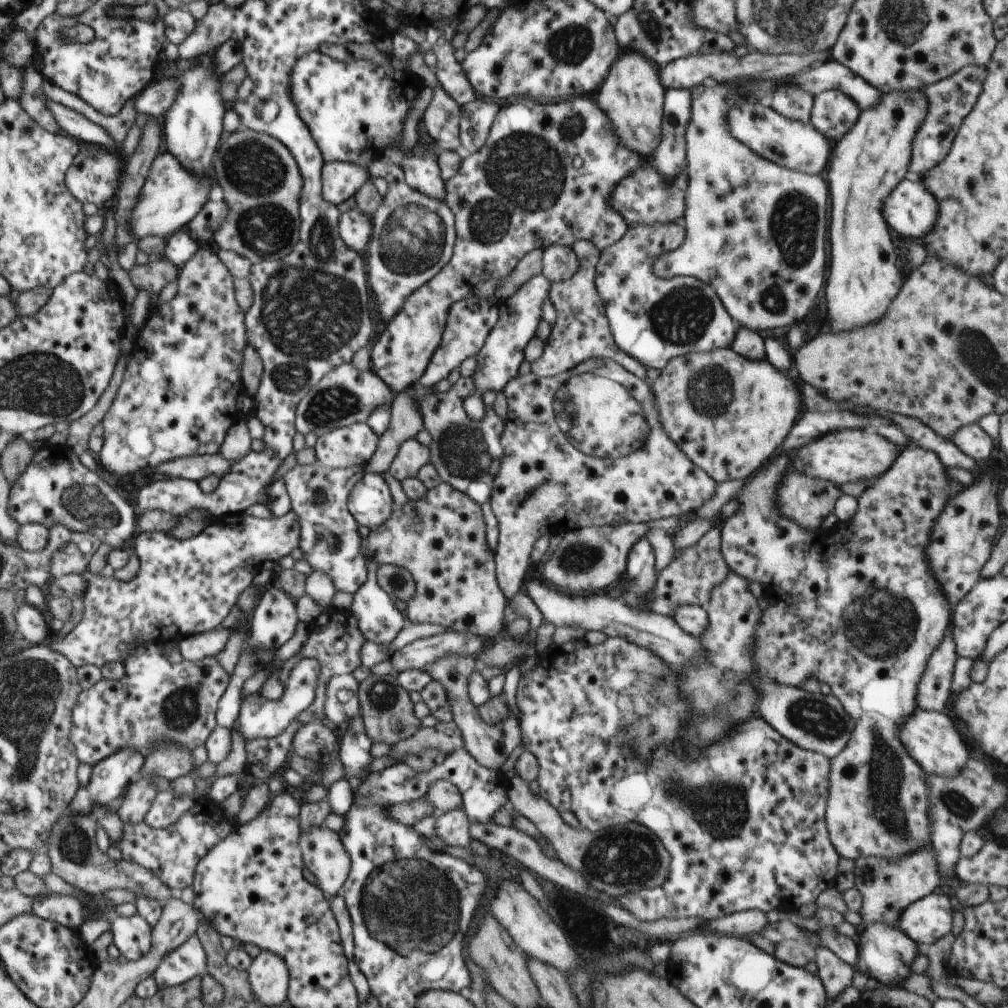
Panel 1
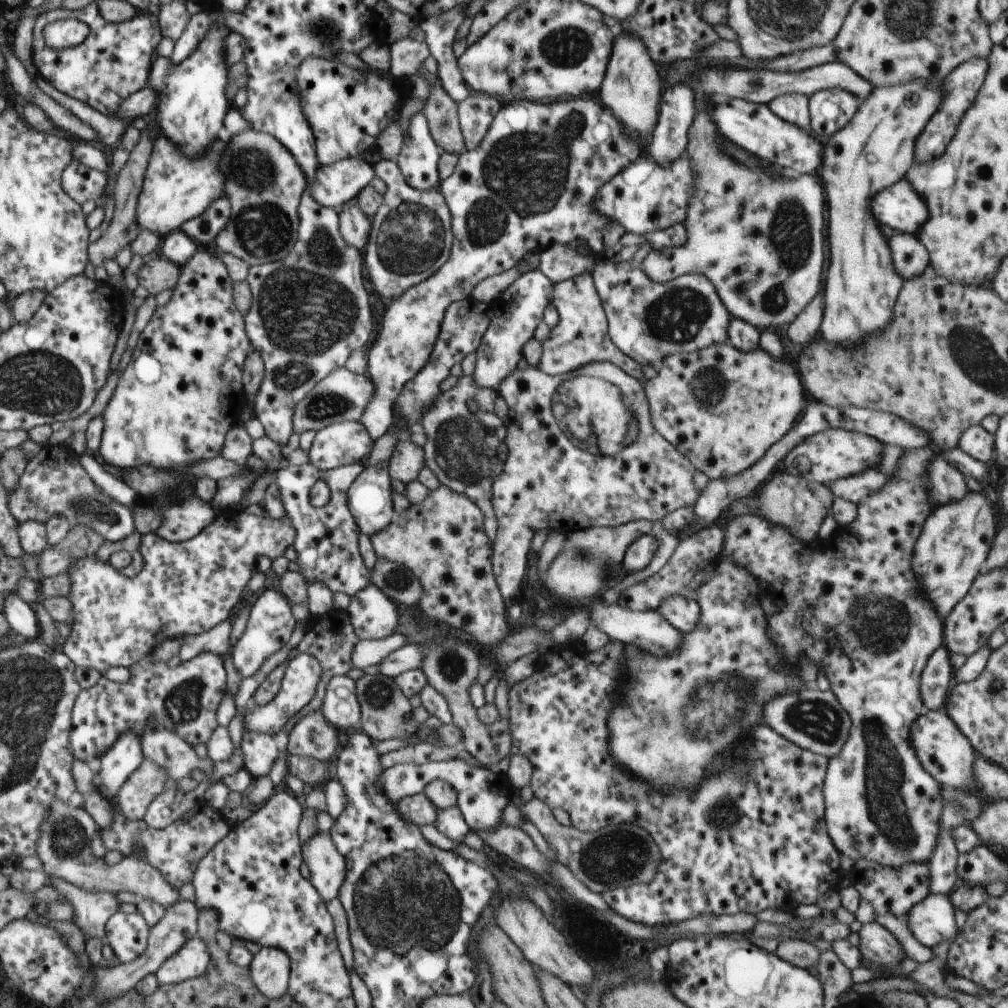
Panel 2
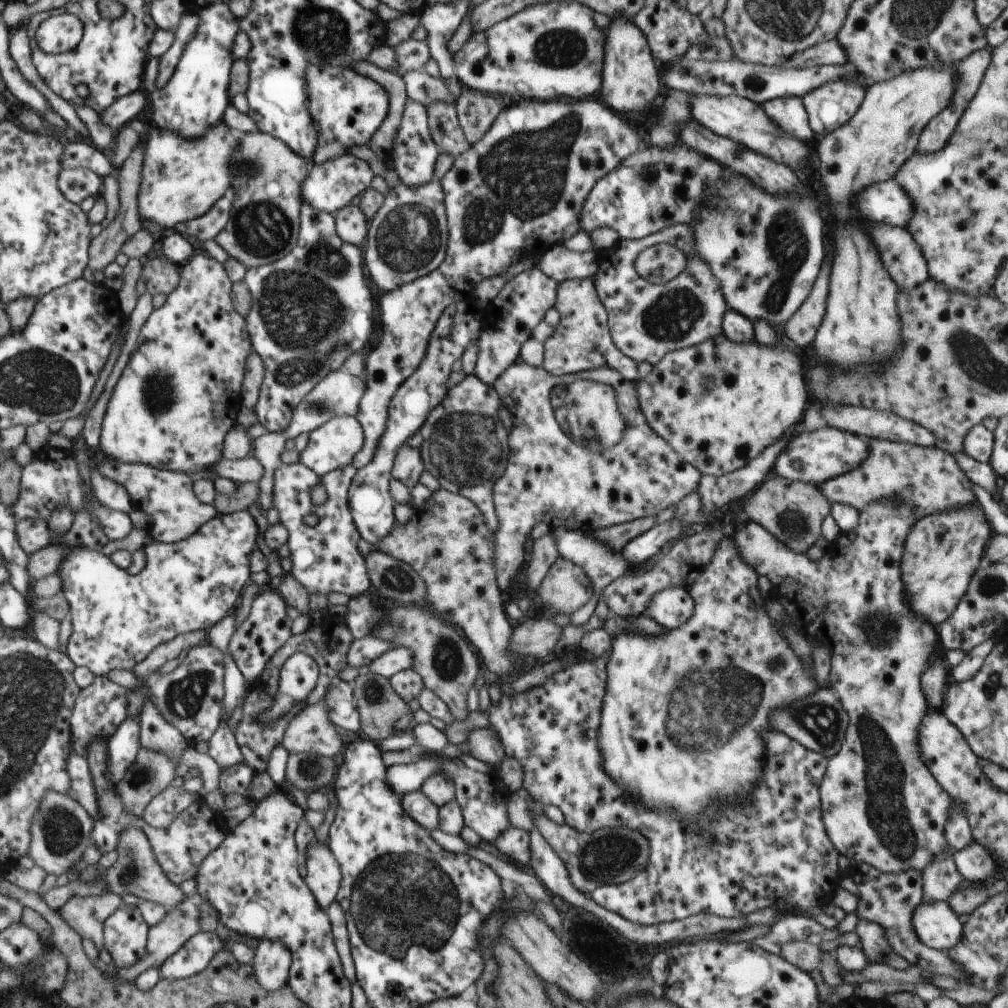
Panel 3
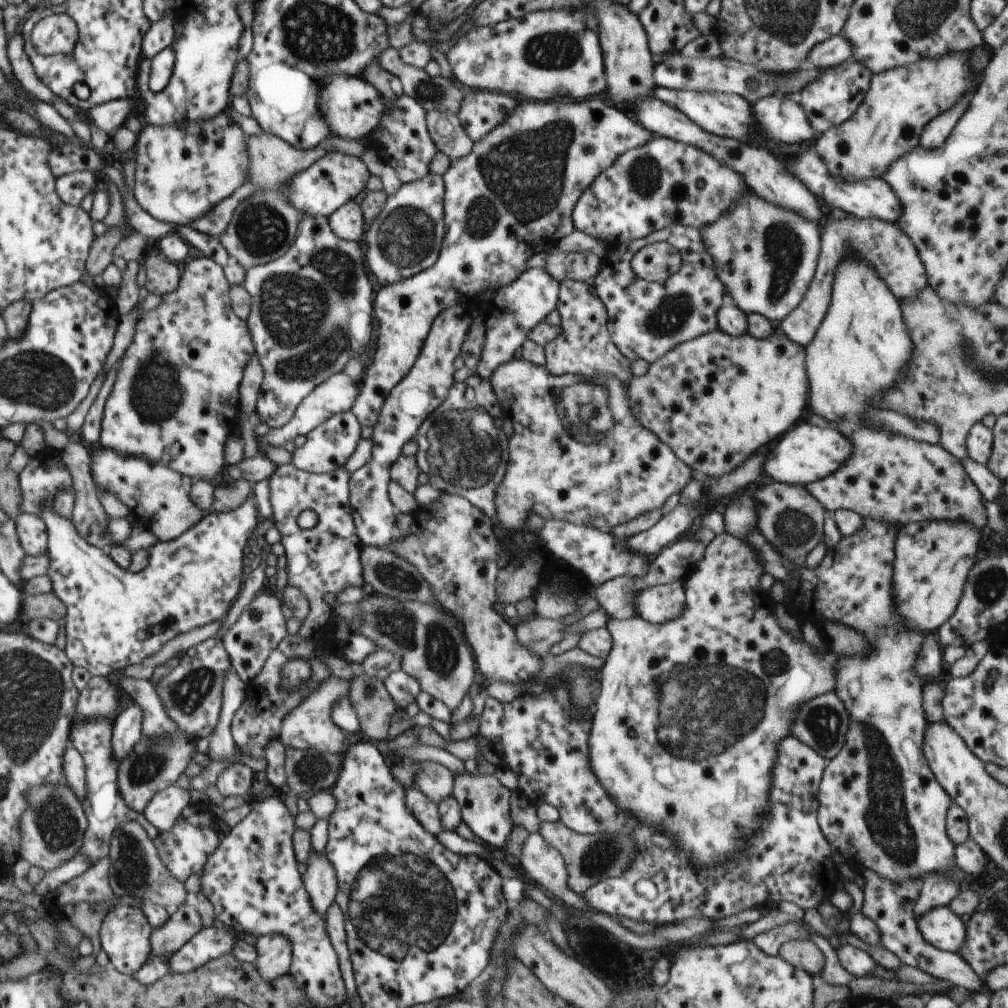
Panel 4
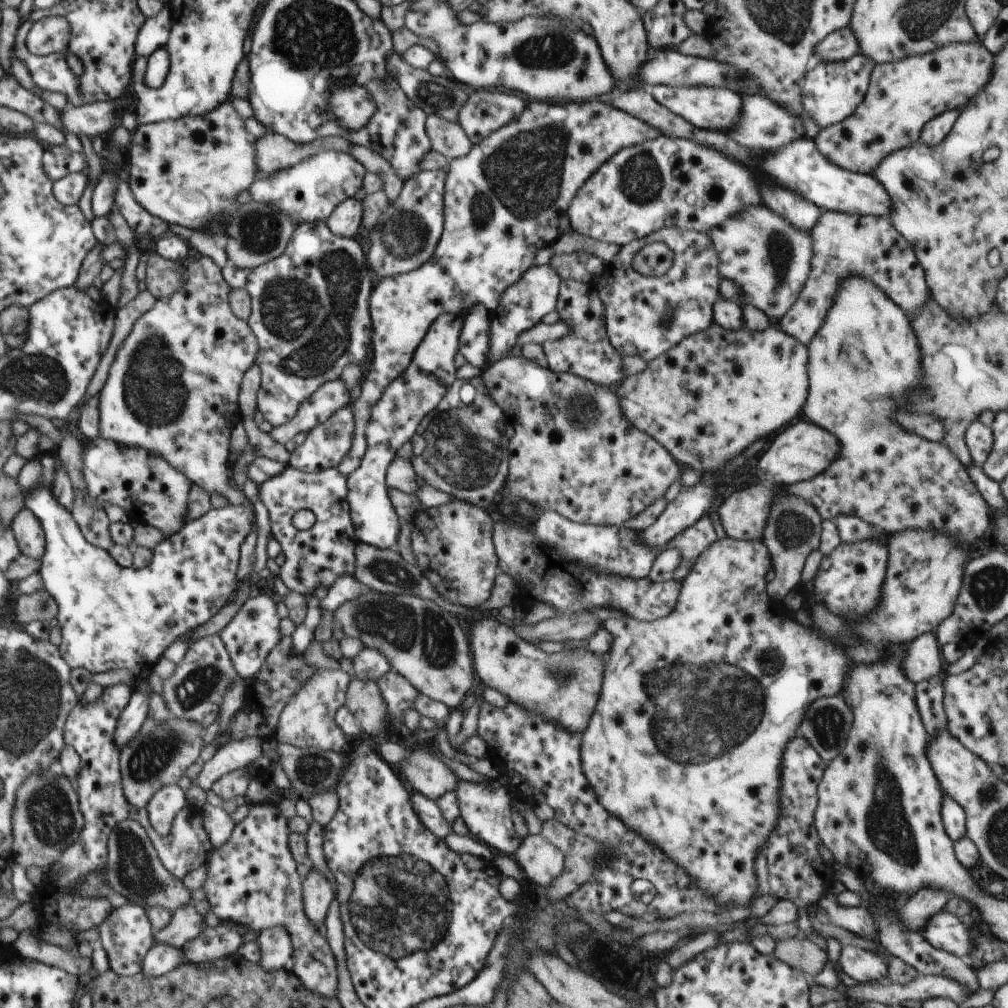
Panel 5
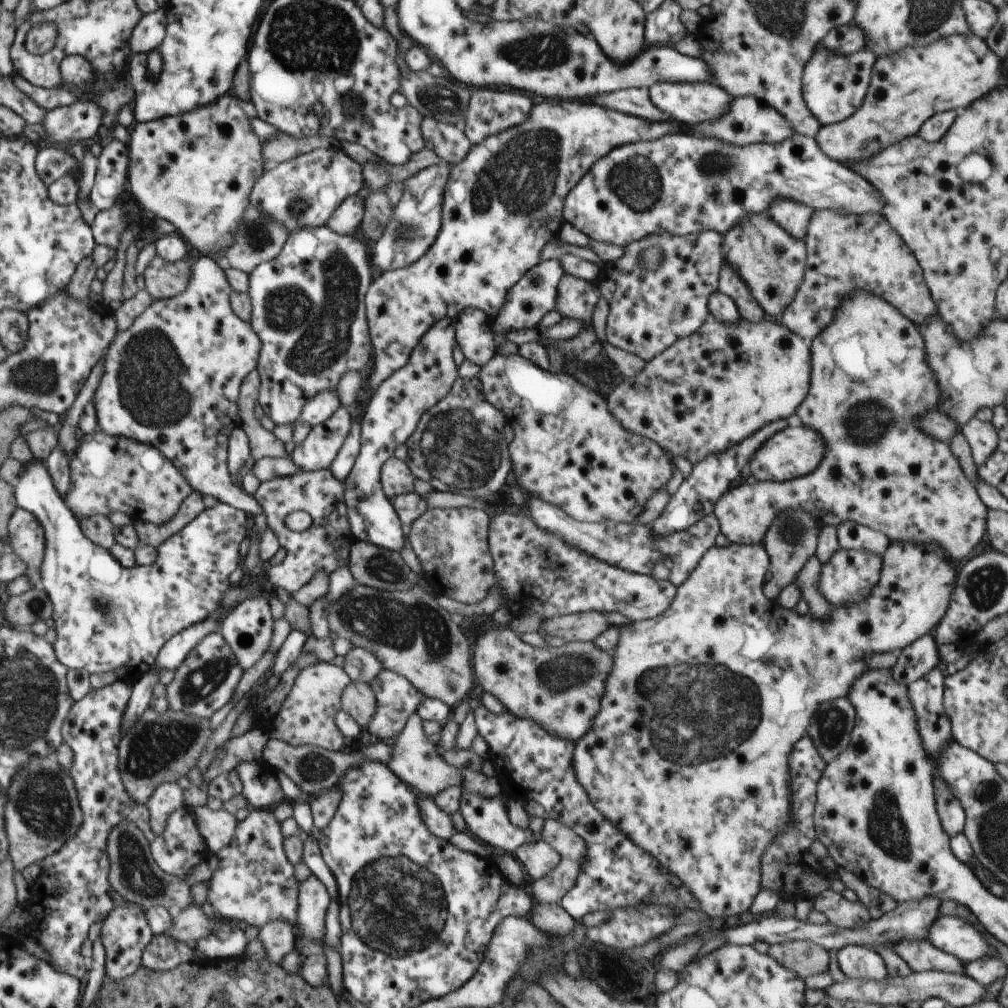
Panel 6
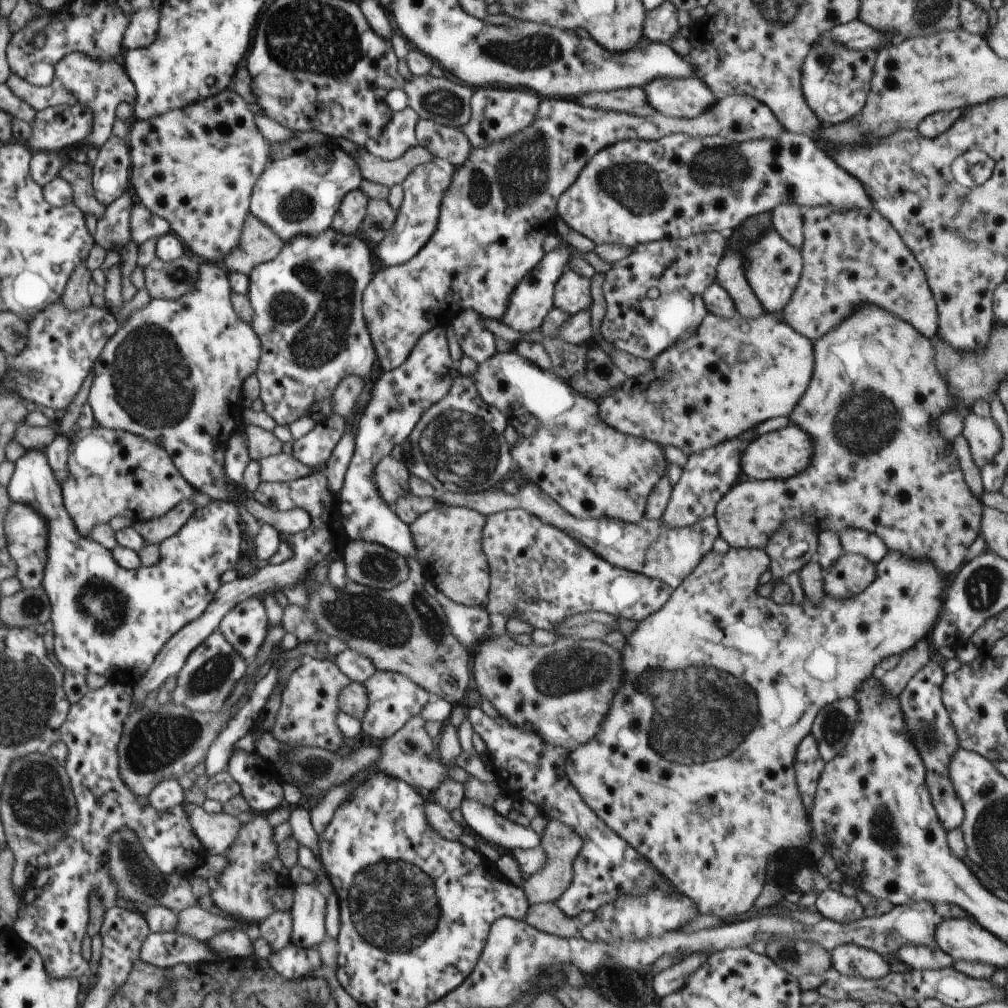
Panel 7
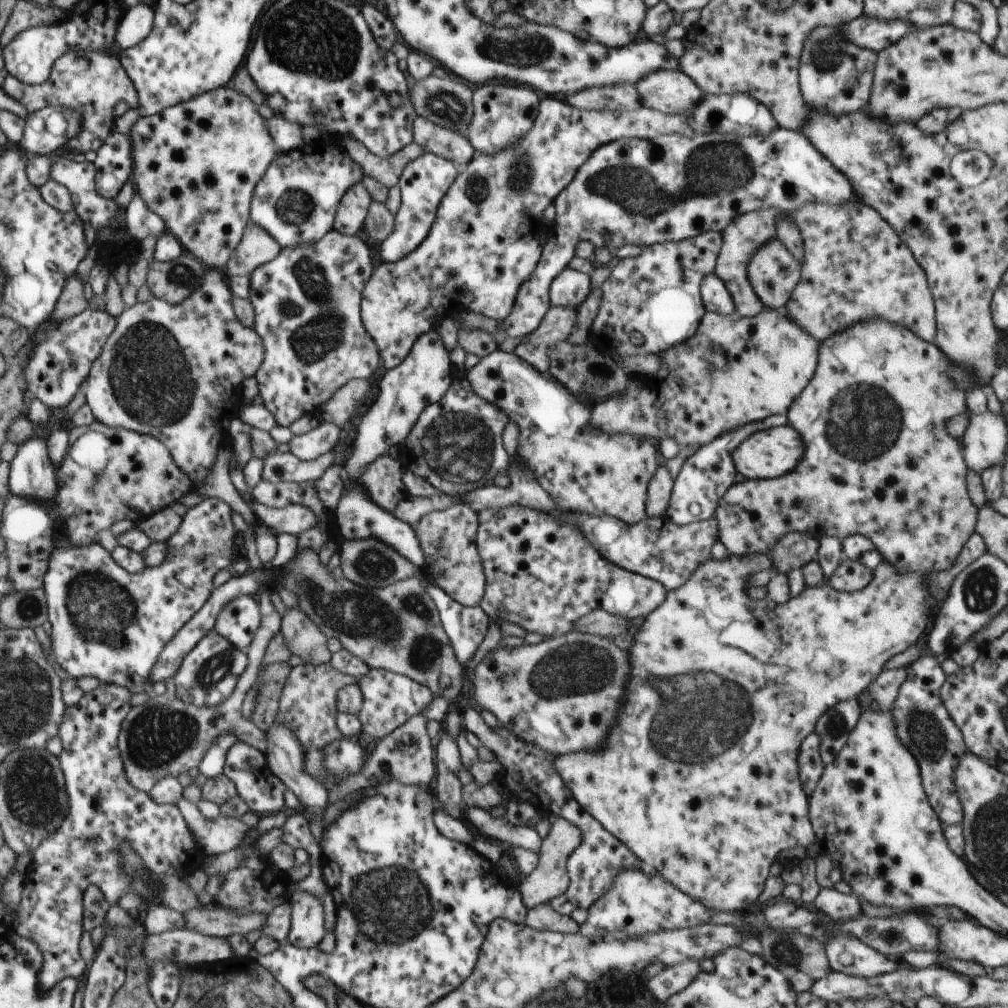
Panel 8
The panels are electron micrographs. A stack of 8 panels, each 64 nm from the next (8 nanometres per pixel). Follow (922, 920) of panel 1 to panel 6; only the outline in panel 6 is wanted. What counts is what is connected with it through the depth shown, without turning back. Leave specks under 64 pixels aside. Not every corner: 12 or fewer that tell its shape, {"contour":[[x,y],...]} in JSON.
{"contour":[[939,915],[928,940],[964,963],[998,957],[970,919]]}

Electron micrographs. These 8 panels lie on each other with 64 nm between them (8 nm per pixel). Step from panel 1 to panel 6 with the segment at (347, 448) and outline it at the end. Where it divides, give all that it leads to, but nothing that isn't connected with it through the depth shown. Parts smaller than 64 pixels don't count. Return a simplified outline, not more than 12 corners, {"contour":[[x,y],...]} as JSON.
{"contour":[[347,408],[297,444],[290,455],[302,471],[329,469],[346,442]]}

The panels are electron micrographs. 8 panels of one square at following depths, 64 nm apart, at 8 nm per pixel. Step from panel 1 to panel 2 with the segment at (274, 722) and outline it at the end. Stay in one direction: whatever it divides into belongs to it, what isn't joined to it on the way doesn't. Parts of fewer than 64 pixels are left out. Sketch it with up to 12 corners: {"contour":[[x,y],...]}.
{"contour":[[309,654],[288,661],[280,692],[249,701],[244,730],[274,736],[312,702],[322,676]]}

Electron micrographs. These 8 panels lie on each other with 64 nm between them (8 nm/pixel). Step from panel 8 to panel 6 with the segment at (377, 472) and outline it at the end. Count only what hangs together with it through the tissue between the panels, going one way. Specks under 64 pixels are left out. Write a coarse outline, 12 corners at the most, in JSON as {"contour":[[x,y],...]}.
{"contour":[[388,458],[380,472],[388,499],[414,493],[406,460]]}

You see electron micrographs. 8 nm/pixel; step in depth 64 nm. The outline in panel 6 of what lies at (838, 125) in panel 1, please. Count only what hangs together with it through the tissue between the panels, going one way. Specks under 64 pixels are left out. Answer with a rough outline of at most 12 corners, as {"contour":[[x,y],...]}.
{"contour":[[821,44],[802,94],[821,126],[862,106],[876,59]]}

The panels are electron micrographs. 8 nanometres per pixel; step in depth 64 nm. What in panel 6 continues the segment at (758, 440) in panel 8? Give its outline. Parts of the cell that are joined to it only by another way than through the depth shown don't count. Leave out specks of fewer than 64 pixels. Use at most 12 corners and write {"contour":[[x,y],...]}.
{"contour":[[788,425],[754,452],[757,481],[788,482],[814,472],[824,440]]}

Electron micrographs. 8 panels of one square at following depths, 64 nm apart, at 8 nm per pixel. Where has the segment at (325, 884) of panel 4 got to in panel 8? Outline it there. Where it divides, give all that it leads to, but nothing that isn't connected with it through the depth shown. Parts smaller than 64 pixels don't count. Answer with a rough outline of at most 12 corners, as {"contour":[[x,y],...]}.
{"contour":[[306,892],[290,895],[287,942],[312,949],[326,935],[322,904]]}

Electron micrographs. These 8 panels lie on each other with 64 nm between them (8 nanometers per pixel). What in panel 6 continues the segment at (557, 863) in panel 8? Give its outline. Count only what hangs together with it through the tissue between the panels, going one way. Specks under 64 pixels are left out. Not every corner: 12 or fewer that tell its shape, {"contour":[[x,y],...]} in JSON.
{"contour":[[545,818],[540,838],[560,854],[548,877],[532,882],[538,903],[559,904],[574,888],[588,848]]}

